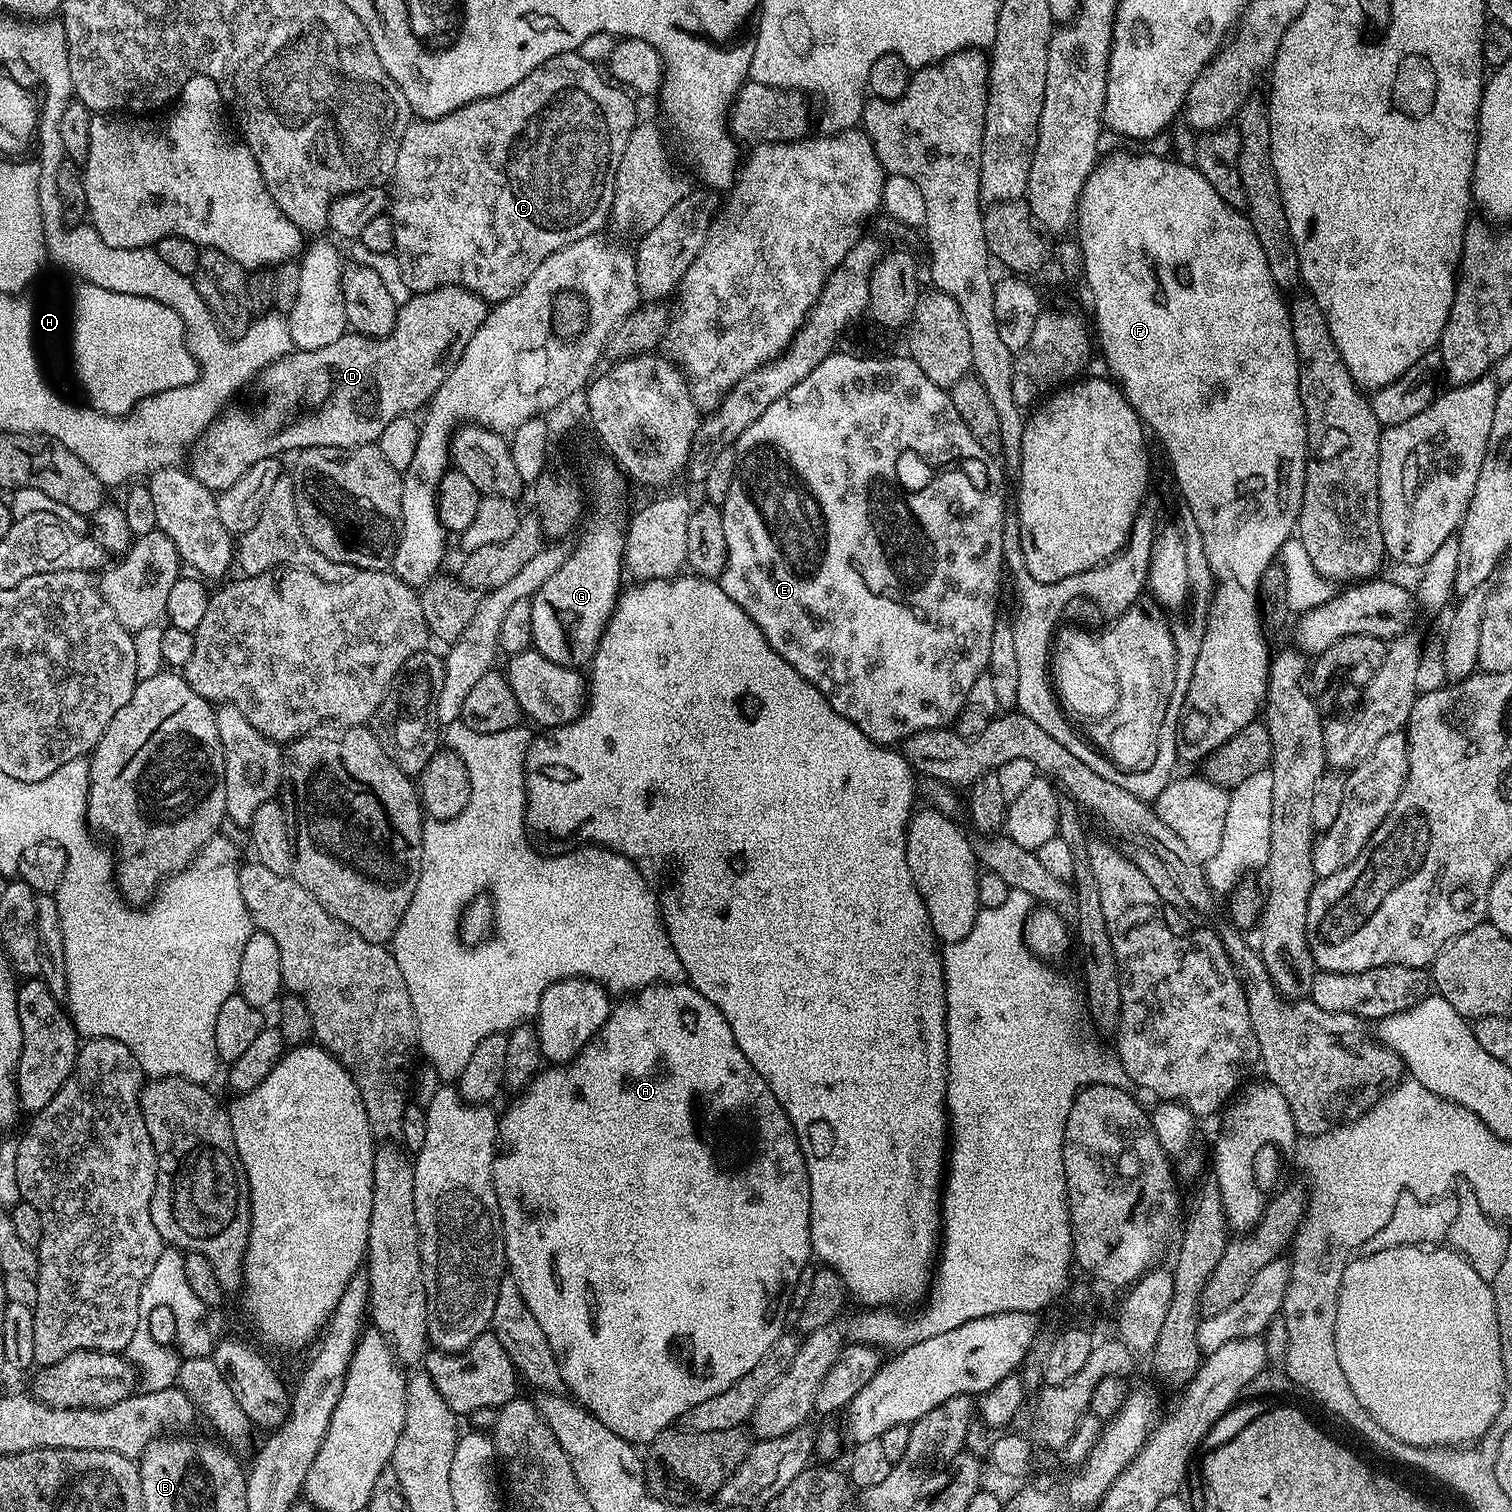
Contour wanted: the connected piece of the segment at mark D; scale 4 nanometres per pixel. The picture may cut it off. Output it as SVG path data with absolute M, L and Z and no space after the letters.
M453 284L442 286L429 292L412 294L404 305L397 307L396 321L387 336L361 336L358 332L349 331L338 338L338 342L322 346L322 350L293 350L278 358L255 377L254 385L260 397L249 408L229 407L221 412L215 422L196 439L196 443L191 445L192 476L202 482L202 486L219 494L234 486L234 482L238 482L238 478L242 478L242 474L246 474L254 462L262 462L262 458L280 458L283 452L295 453L305 448L353 448L376 444L390 422L427 405L448 375L448 369L466 350L466 342L474 338L474 330L482 326L489 311L485 300L469 288L459 288Z

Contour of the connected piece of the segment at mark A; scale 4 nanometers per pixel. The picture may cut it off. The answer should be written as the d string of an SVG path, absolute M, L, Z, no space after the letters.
M661 982L652 984L649 988L641 988L631 998L615 1005L612 1013L608 1015L608 1021L600 1028L600 1035L590 1041L586 1047L569 1064L563 1066L548 1066L537 1072L536 1077L530 1081L527 1088L515 1097L516 1100L504 1116L498 1120L498 1140L502 1147L496 1153L496 1161L492 1167L492 1181L494 1190L498 1194L498 1206L502 1214L502 1226L504 1227L504 1249L508 1259L507 1267L510 1269L511 1279L515 1280L518 1290L522 1290L522 1298L526 1298L526 1306L530 1306L530 1314L538 1321L542 1334L546 1334L546 1342L550 1342L550 1350L554 1350L554 1358L560 1367L560 1378L563 1387L574 1397L576 1403L584 1405L593 1416L598 1417L602 1426L610 1426L618 1438L626 1438L631 1444L647 1446L652 1443L658 1434L662 1434L677 1423L679 1418L687 1417L688 1412L698 1402L706 1402L706 1398L714 1398L714 1394L722 1394L730 1390L738 1378L742 1378L774 1346L774 1342L786 1330L784 1324L788 1320L788 1312L792 1308L792 1295L794 1286L802 1274L804 1268L809 1267L810 1257L813 1255L812 1243L810 1242L810 1178L806 1170L804 1155L800 1149L800 1143L792 1123L782 1110L778 1098L770 1090L770 1086L750 1066L746 1054L738 1050L738 1042L734 1042L734 1030L726 1022L722 1010L710 1002L697 988L693 988L687 982Z

